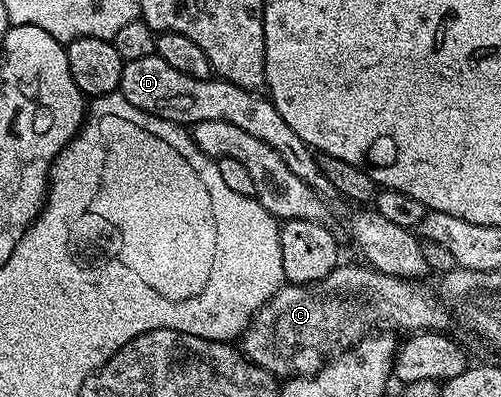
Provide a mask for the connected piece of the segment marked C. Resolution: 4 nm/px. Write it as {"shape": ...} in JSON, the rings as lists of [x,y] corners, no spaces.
{"shape":[[[359,262],[359,264],[344,264],[345,263],[342,263],[340,266],[334,268],[333,272],[324,276],[322,280],[316,280],[310,284],[286,283],[282,288],[280,288],[278,292],[275,293],[274,296],[270,298],[257,313],[255,313],[253,320],[249,325],[247,325],[245,331],[242,332],[239,337],[239,348],[245,359],[250,360],[250,362],[255,366],[259,366],[263,370],[267,370],[277,378],[314,376],[322,367],[324,367],[330,357],[334,354],[340,353],[342,350],[348,349],[350,346],[357,344],[357,342],[370,331],[368,328],[371,327],[376,320],[390,320],[393,324],[402,324],[403,327],[409,328],[408,330],[425,330],[430,327],[429,320],[436,318],[437,304],[435,301],[429,300],[428,283],[418,282],[415,280],[404,280],[398,276],[376,272],[372,267],[366,266],[361,262]]]}

